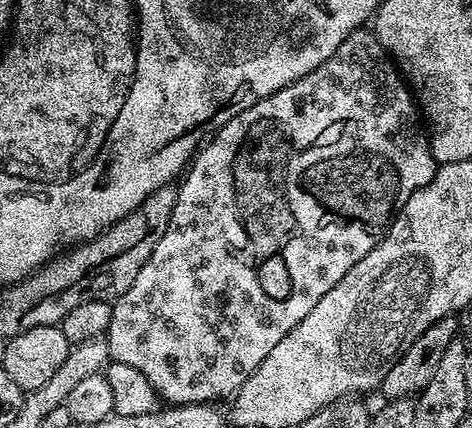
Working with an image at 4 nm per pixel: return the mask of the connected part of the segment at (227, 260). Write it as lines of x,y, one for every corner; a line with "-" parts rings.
372,29
351,32
351,36
347,36
347,40
343,40
319,68
232,118
198,149
184,175
185,183
180,183
175,212
171,214
167,232
163,232
163,240
155,244
155,252
151,252
147,264
143,264
143,272
135,276
135,284
112,303
113,315
107,335
110,359
139,368
153,385
153,391
164,401
166,398
165,402
169,404
213,404
217,402
216,398
232,399
251,372
267,360
271,348
275,348
275,344
279,344
279,340
283,340
283,336
287,336
287,332
291,332
291,328
295,328
295,324
299,324
299,320
303,320
303,316
307,316
307,312
311,312
311,308
315,308
315,304
319,304
319,300
323,300
323,296
327,296
327,292
331,292
331,288
335,288
335,284
339,284
339,280
343,280
343,276
347,276
347,272
351,272
351,268
381,242
397,211
416,190
429,184
438,165
419,121
418,103
393,59
379,44

